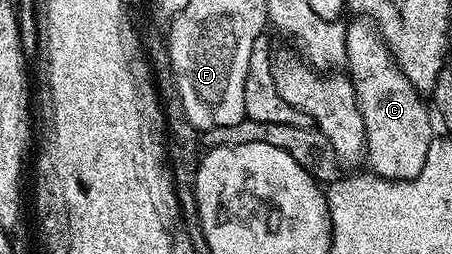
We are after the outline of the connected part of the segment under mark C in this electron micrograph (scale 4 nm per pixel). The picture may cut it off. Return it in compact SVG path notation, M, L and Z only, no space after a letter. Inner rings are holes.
M354 18L351 21L346 24L344 64L350 67L348 76L354 82L356 102L364 118L365 167L370 167L367 169L373 175L383 176L385 180L411 180L420 174L420 170L424 170L428 146L436 138L436 124L431 109L423 93L415 90L412 82L404 78L389 46L378 33L377 24L365 18Z

